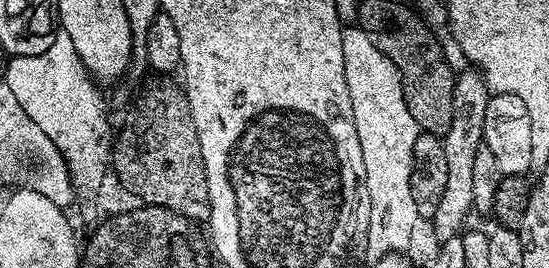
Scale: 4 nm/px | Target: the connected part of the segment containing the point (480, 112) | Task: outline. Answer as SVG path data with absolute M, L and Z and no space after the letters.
M468 70L472 72L459 73L454 82L454 94L452 95L452 113L450 114L450 130L442 138L444 141L444 149L446 150L446 191L442 193L442 199L438 202L438 210L434 210L430 227L432 232L437 236L437 241L443 242L460 236L462 229L465 227L464 219L468 216L468 211L473 211L474 205L474 154L478 154L478 150L484 142L484 123L486 122L486 102L489 98L489 90L484 81L484 77L479 71Z

